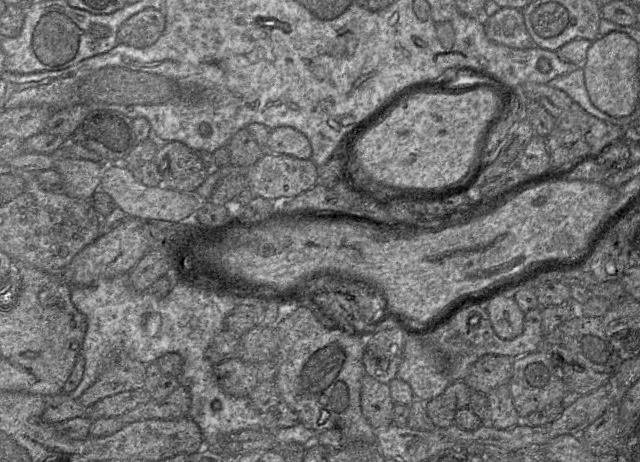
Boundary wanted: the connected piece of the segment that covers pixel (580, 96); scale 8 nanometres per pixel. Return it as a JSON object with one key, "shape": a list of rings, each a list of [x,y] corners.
{"shape":[[[578,68],[569,74],[558,76],[550,80],[547,85],[565,92],[590,115],[609,122],[609,115],[595,107],[590,100],[585,86],[583,68]]]}

